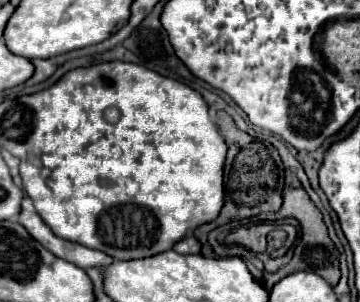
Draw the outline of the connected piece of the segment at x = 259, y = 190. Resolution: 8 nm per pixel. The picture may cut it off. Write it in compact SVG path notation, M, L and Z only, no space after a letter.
M218 111L218 129L224 135L226 143L228 143L228 157L226 157L226 165L224 165L224 191L226 191L226 205L220 211L220 215L216 217L214 223L202 225L194 231L196 239L202 243L202 253L208 257L210 247L206 243L206 235L210 233L210 229L224 225L228 221L236 221L236 219L248 219L254 217L262 211L278 211L282 205L282 189L284 189L284 165L282 159L276 151L274 145L258 141L254 137L250 137L248 133L240 131L238 125L234 123L234 119L226 113L226 111Z

